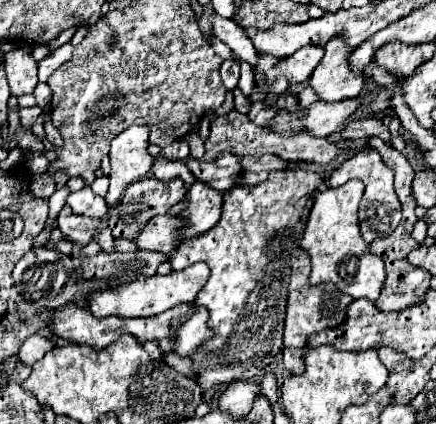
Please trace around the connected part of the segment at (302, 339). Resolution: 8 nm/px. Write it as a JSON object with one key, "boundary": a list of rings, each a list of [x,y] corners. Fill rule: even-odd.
{"boundary":[[[283,242],[283,248],[289,250],[293,258],[293,274],[289,284],[289,304],[287,304],[287,322],[285,322],[285,340],[283,340],[283,364],[289,372],[297,374],[303,372],[303,354],[307,346],[307,338],[315,332],[321,332],[325,328],[339,328],[347,320],[347,306],[355,300],[349,294],[343,294],[331,284],[311,286],[309,284],[309,272],[305,270],[305,264],[311,262],[311,256],[301,250],[293,248],[291,242]]]}

